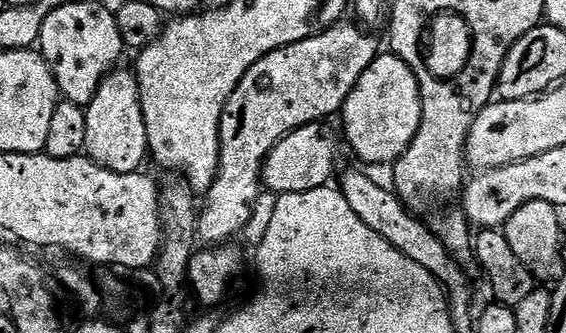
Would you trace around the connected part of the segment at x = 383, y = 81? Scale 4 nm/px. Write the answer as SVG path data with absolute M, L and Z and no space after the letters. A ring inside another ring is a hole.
M379 54L372 65L364 69L352 93L348 93L340 112L341 119L346 143L354 150L356 158L366 163L393 164L412 145L420 129L421 89L414 70L399 55Z

